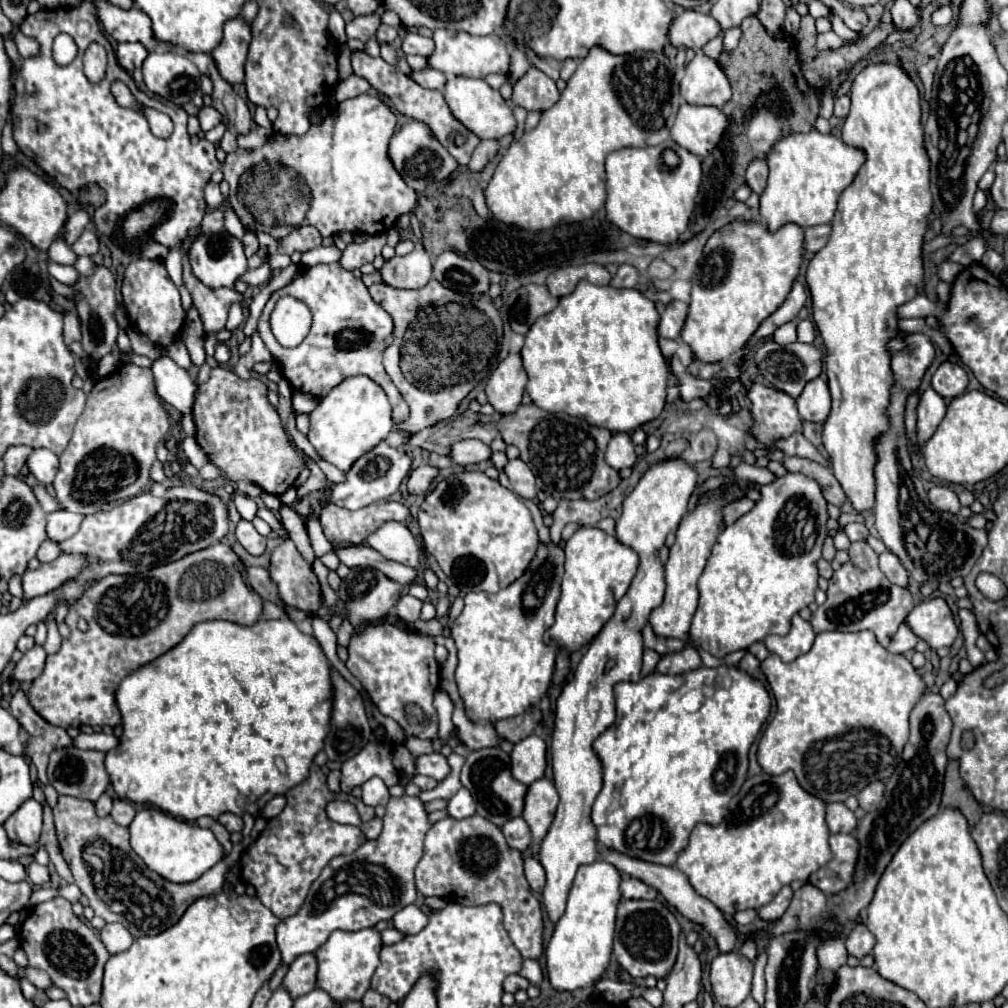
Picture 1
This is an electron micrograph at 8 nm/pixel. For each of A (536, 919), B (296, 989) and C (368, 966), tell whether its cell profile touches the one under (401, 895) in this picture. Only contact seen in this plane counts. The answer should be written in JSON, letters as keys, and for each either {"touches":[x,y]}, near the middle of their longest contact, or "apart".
{"A":{"touches":[419,860]},"B":{"touches":[300,955]},"C":{"touches":[344,930]}}

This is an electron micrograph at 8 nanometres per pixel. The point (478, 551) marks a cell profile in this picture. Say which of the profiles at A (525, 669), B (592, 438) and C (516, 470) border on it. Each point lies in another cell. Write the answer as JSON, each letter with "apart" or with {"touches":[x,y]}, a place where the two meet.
{"A":{"touches":[511,582]},"B":"apart","C":{"touches":[515,493]}}

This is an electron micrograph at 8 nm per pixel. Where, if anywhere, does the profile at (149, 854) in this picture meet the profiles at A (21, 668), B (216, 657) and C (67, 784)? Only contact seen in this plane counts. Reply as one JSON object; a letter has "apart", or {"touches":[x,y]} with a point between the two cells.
{"A":"apart","B":{"touches":[167,813]},"C":"apart"}

